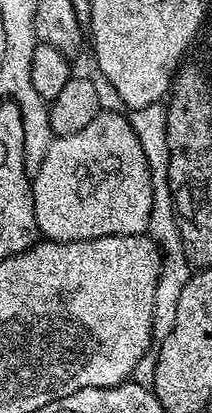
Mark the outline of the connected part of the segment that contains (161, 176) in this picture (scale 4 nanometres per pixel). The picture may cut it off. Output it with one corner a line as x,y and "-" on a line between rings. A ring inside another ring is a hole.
162,101
149,104
144,110
134,111
129,121
137,140
141,140
141,148
145,152
145,160
149,164
151,183
153,184
153,208
149,212
147,234
158,244
163,256
163,271
157,284
157,292
153,296
153,328
152,343
158,344
173,332
173,324
177,324
177,303
181,301
181,291
191,279
193,267
187,260
183,250
181,232
175,215
175,202
171,199
169,188
169,148
167,147
167,112

